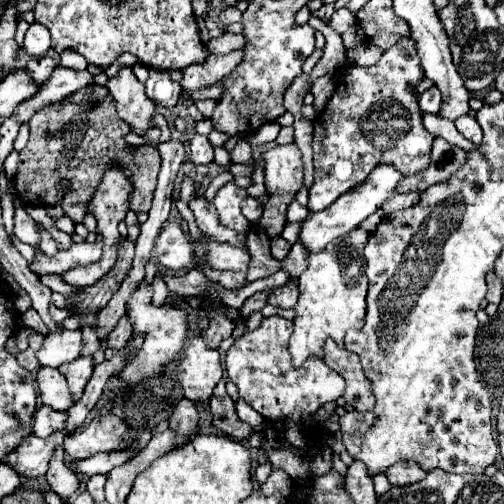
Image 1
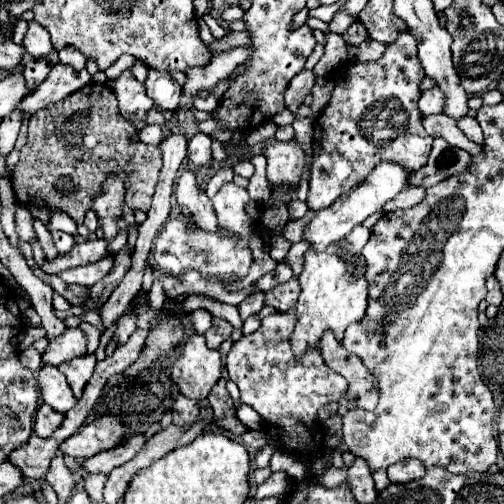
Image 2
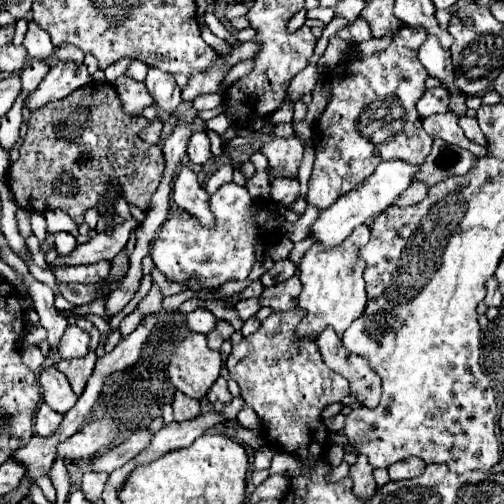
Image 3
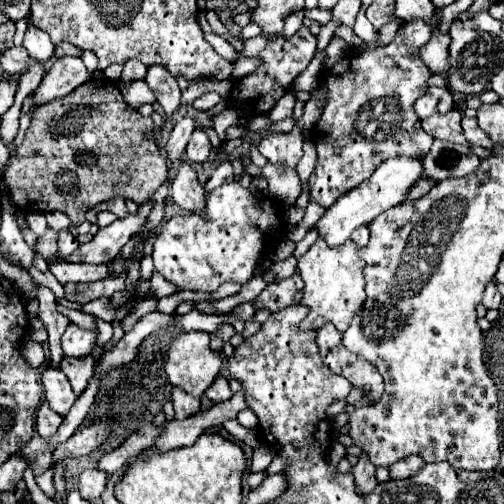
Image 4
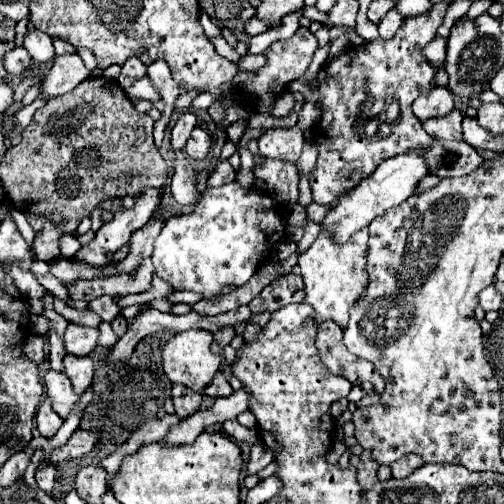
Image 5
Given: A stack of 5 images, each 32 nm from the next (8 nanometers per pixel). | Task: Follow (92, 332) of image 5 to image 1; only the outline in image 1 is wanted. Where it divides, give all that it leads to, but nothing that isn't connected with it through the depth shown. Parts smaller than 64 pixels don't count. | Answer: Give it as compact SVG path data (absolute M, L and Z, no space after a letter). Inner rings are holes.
M60 330L44 338L42 348L36 352L40 366L58 368L70 360L76 360L82 350L80 330Z

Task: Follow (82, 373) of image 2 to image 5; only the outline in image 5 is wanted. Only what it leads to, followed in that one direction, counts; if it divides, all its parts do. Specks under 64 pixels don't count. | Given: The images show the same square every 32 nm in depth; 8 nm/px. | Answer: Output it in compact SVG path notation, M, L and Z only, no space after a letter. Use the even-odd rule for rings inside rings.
M66 356L64 358L64 374L72 380L74 392L80 396L94 378L94 364L90 356Z

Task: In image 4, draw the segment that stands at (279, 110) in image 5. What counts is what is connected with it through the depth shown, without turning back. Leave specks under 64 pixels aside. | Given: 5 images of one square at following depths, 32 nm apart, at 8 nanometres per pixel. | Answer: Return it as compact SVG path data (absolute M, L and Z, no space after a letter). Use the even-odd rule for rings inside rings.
M292 92L286 94L278 101L276 106L268 113L272 121L280 121L290 118L293 115L293 109L296 99Z

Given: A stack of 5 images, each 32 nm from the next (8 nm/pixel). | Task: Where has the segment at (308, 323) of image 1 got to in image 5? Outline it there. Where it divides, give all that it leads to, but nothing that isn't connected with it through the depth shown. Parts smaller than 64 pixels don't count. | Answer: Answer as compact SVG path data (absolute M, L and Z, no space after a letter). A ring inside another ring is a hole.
M368 228L358 230L358 232L364 232L364 234L356 234L356 238L352 236L344 244L334 244L334 242L330 242L326 232L320 232L316 242L310 246L310 250L306 250L298 258L298 266L300 266L302 278L304 278L304 286L306 286L304 302L314 308L312 320L316 324L322 324L324 320L332 320L340 328L346 328L348 320L350 320L350 308L364 296L364 288L366 288L364 254L366 254L366 246L368 246L366 244Z

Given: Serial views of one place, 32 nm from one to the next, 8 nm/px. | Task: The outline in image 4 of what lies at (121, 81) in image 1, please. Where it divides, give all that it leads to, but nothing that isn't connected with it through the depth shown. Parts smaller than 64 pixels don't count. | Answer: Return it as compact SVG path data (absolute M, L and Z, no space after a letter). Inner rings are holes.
M118 82L118 86L120 86L120 92L124 96L124 102L132 110L138 110L142 104L154 104L156 102L156 96L148 88L146 82L128 82L124 86Z

